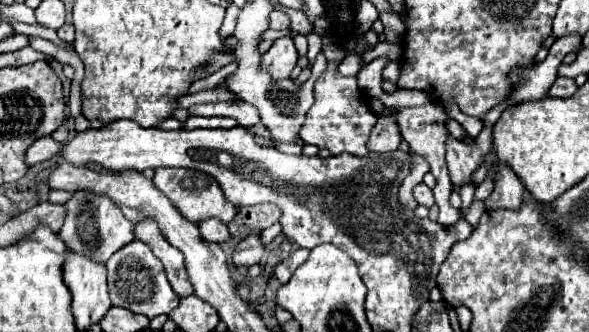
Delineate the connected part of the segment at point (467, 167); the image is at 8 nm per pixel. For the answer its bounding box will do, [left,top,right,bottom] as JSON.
[446,126,492,188]

